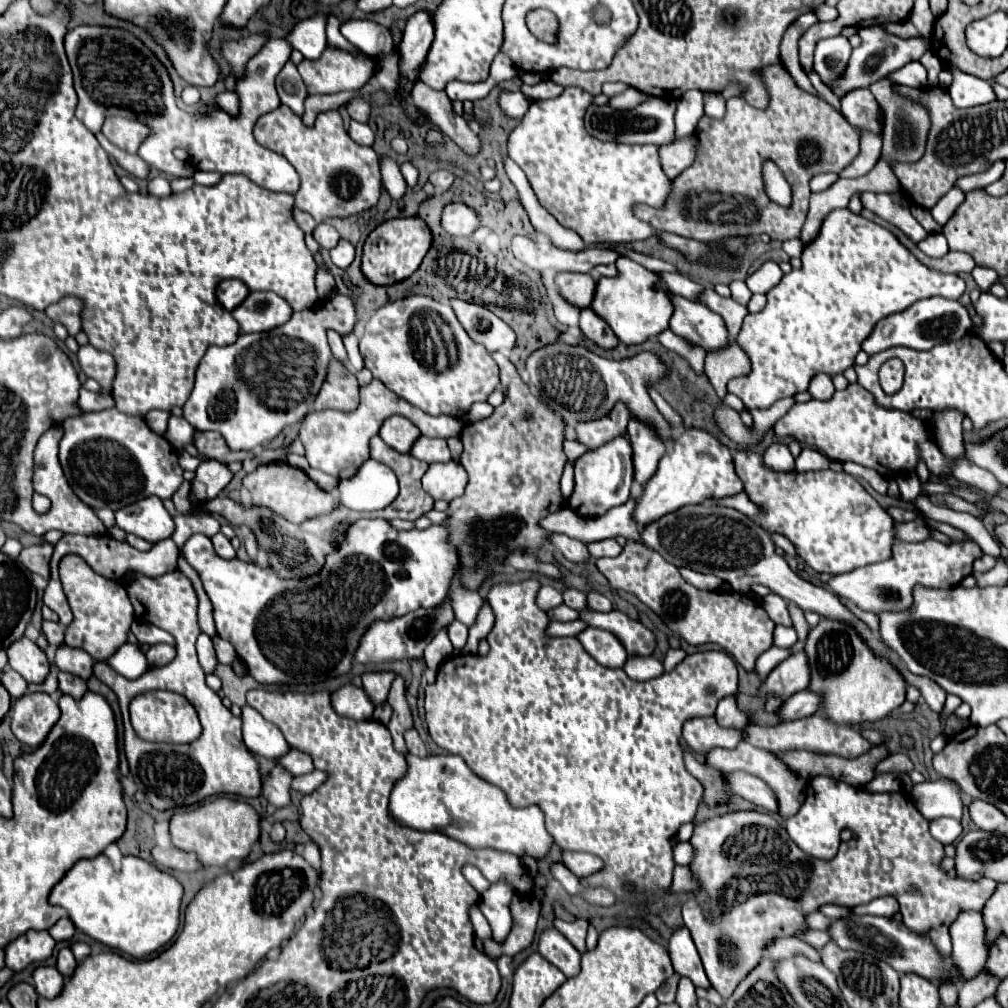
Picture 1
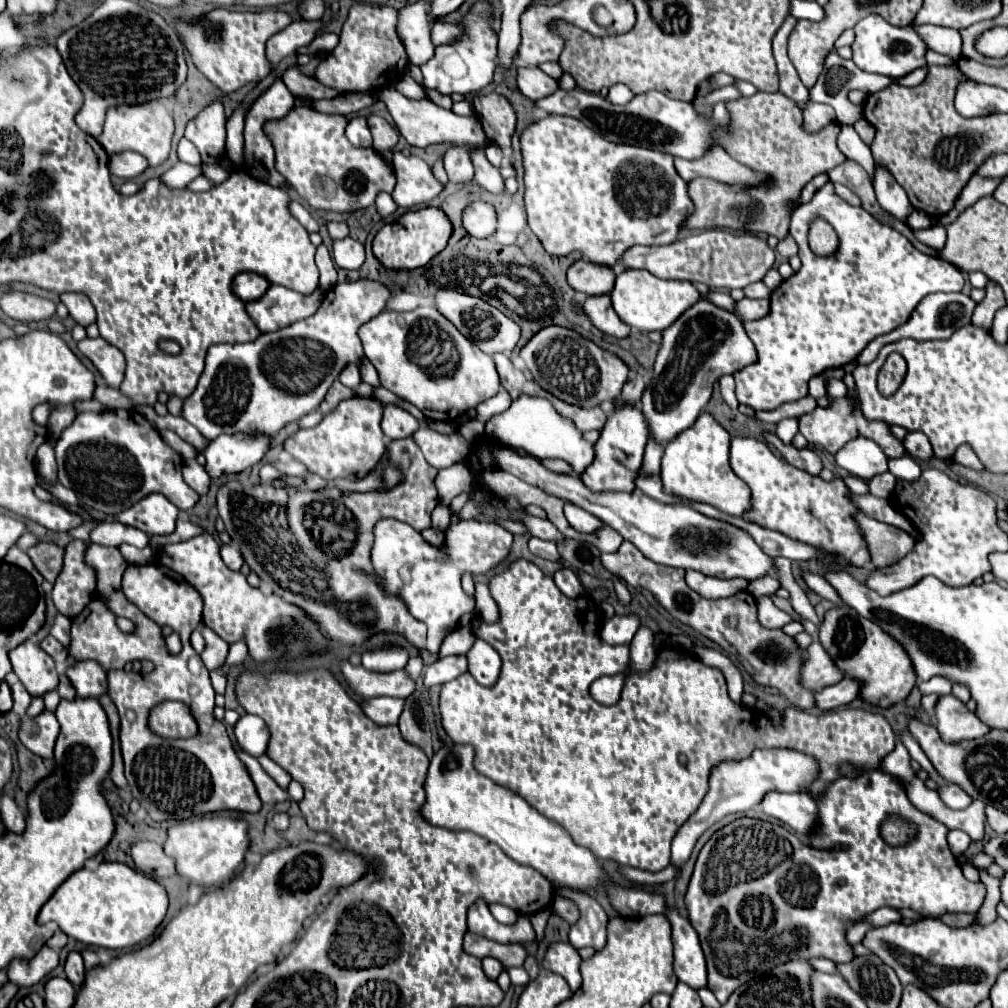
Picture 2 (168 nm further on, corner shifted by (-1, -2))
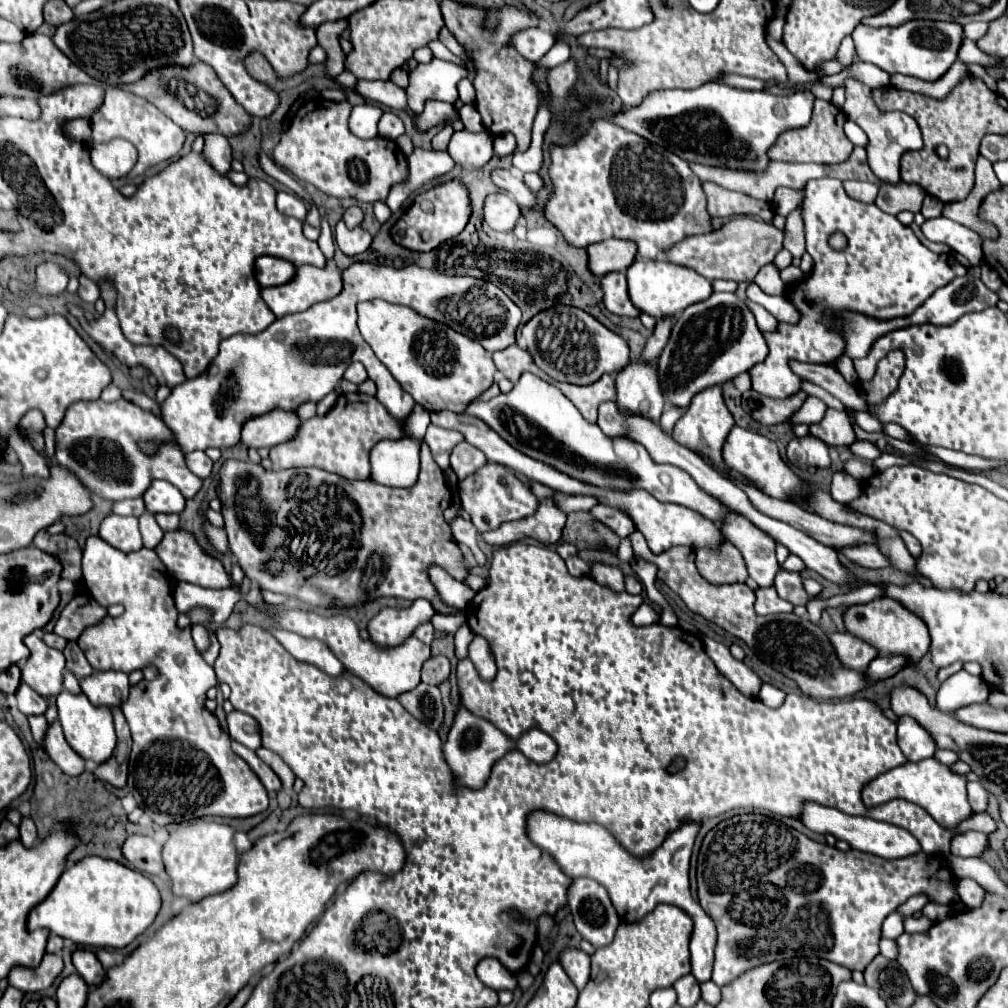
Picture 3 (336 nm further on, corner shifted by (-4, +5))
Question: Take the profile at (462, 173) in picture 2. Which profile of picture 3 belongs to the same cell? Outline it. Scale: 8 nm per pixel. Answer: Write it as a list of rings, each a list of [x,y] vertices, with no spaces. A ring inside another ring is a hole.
[[[463,129],[453,133],[447,151],[457,165],[473,163],[475,167],[483,167],[493,157],[493,141],[487,131],[471,133]]]

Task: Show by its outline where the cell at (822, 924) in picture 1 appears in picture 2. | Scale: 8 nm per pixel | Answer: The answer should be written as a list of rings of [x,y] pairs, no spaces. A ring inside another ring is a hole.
[[[856,922],[856,924],[850,924],[846,930],[848,930],[846,932],[846,940],[850,944],[858,944],[864,938],[864,934],[870,930],[870,926],[864,924],[864,922]]]

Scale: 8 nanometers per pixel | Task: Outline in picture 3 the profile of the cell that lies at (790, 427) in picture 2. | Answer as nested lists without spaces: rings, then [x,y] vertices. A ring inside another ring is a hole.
[[[807,397],[805,403],[803,403],[803,407],[791,417],[791,423],[807,423],[807,425],[817,423],[817,421],[823,419],[825,411],[827,411],[827,405],[821,399]]]

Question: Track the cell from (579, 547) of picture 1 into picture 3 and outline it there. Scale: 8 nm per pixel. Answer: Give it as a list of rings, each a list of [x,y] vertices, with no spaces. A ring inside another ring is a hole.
[[[491,461],[459,481],[459,497],[461,497],[463,509],[469,513],[479,533],[497,529],[501,523],[507,523],[507,521],[529,517],[529,513],[537,509],[537,501],[539,501],[513,471]]]

